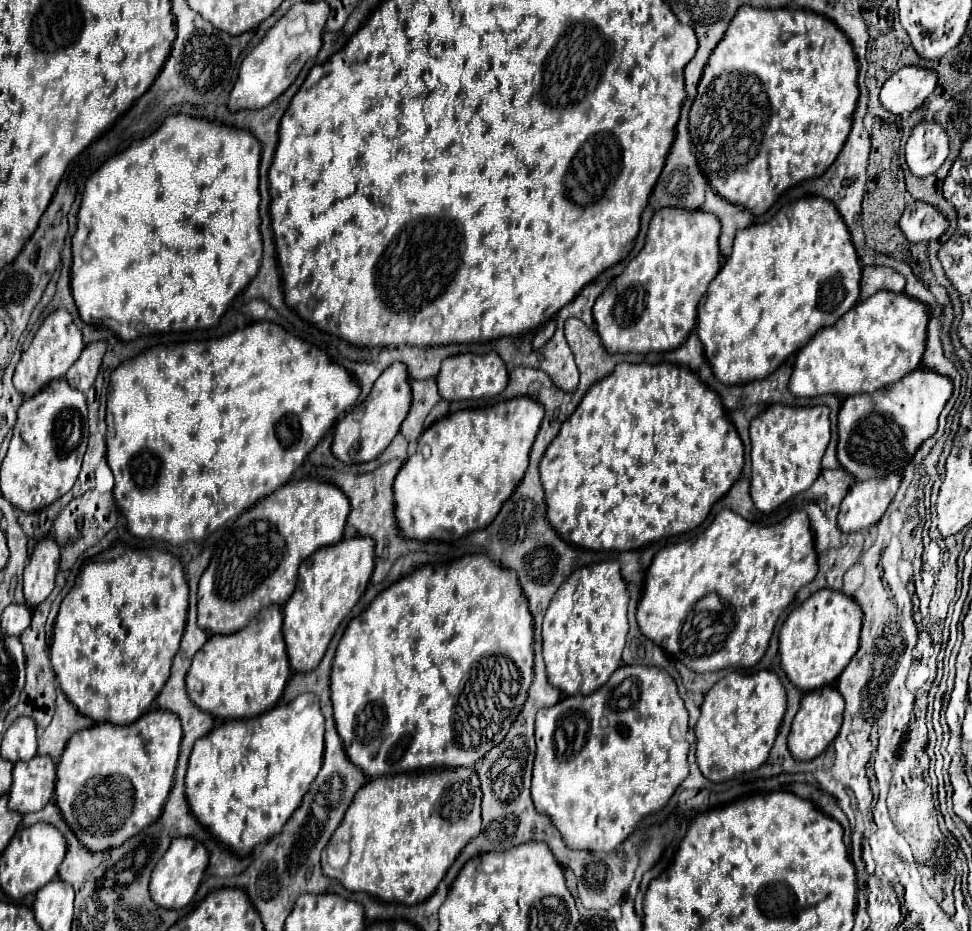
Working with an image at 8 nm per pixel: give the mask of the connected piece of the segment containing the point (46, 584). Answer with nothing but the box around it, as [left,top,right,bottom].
[25,538,59,608]

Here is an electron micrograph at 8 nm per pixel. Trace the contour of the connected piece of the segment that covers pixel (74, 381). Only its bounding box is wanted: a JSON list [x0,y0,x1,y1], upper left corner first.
[65,342,107,394]

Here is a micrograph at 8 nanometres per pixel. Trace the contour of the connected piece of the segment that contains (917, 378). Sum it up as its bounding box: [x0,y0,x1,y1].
[837,368,953,480]

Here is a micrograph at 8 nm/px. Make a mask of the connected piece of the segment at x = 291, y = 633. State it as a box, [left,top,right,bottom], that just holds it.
[283,536,375,672]

